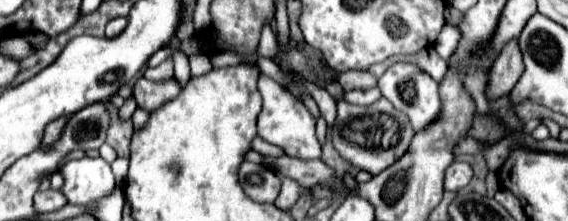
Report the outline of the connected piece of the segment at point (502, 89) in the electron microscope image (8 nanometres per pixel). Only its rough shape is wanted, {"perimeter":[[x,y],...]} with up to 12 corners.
{"perimeter":[[517,38],[509,40],[489,72],[489,98],[505,96],[523,74]]}

